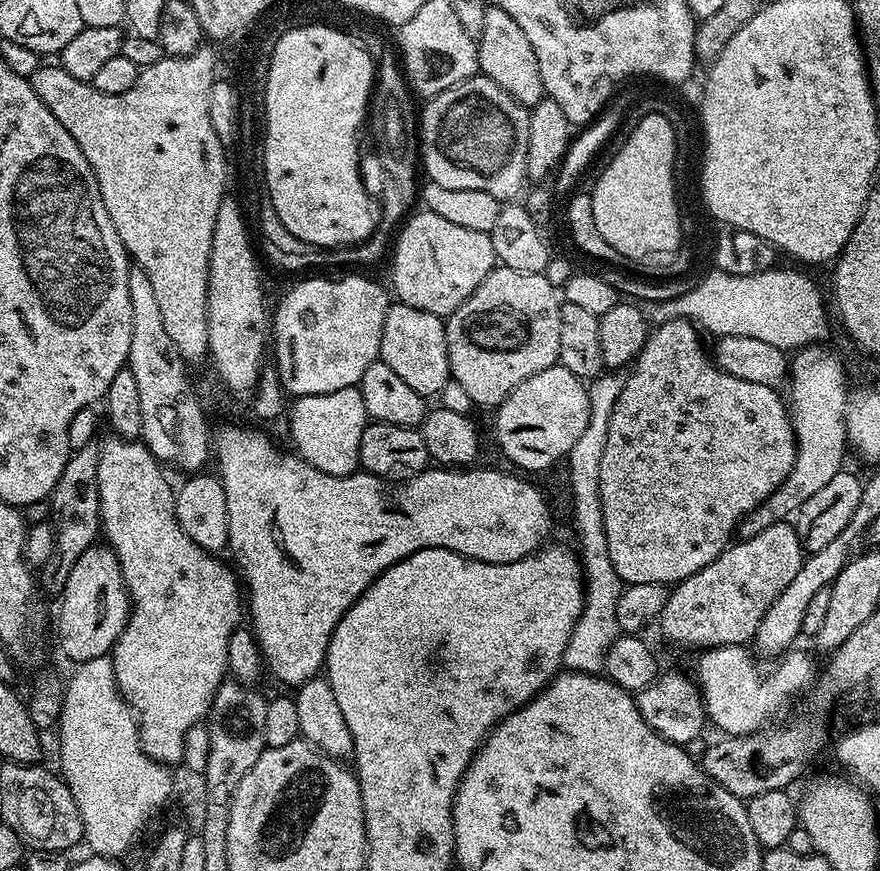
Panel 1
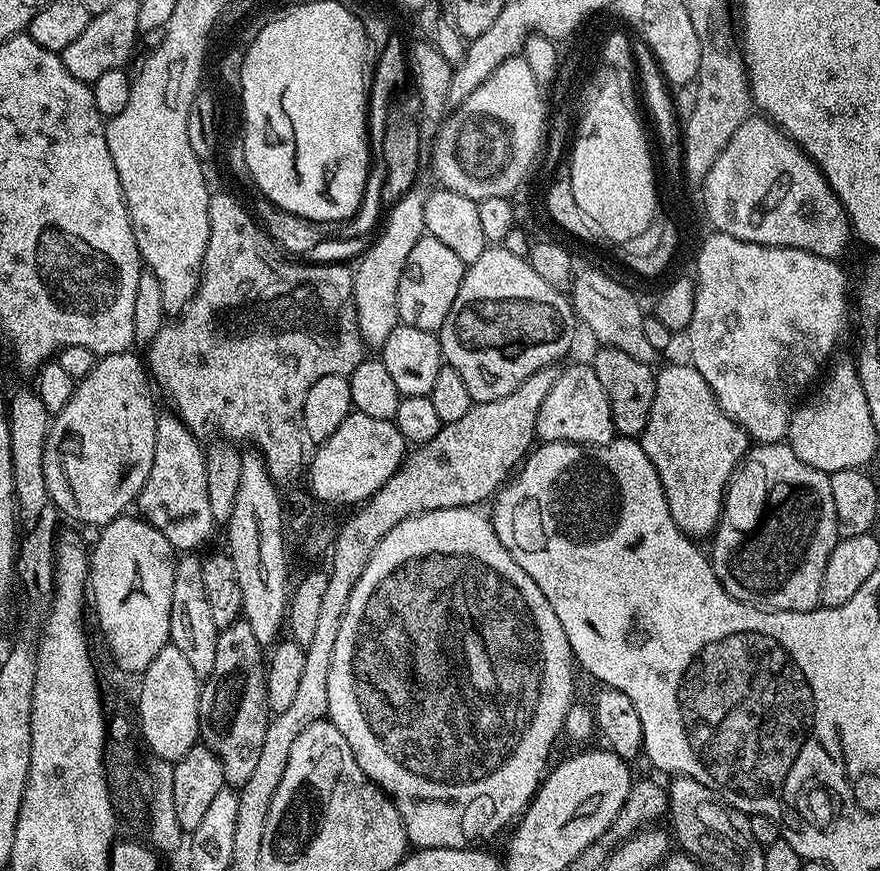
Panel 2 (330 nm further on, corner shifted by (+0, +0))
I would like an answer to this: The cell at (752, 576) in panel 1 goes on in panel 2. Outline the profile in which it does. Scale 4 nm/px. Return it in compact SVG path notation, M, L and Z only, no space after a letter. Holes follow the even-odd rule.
M787 442L749 447L728 483L724 510L710 551L716 577L735 600L774 612L812 612L821 607L822 574L826 574L826 562L830 562L830 554L840 536L831 481L829 473L798 458Z

